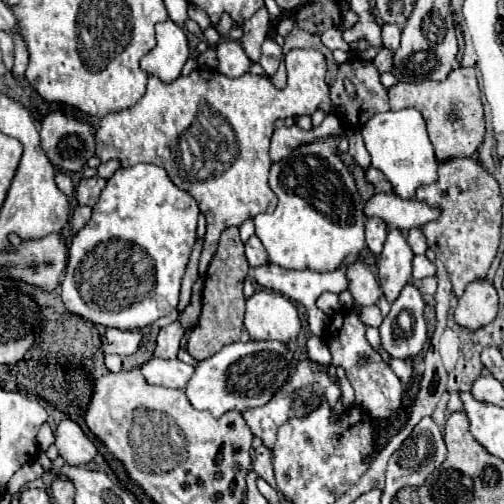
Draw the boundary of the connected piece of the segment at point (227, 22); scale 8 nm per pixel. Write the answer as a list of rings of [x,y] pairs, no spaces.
[[[223,14],[223,16],[213,24],[213,28],[219,32],[219,36],[221,36],[221,38],[225,38],[225,36],[229,34],[231,26],[233,26],[233,20],[231,20],[231,16],[229,16],[229,14]]]

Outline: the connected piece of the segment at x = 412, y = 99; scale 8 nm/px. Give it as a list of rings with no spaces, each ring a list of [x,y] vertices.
[[[457,68],[443,82],[399,82],[389,88],[389,100],[391,110],[411,106],[423,114],[437,160],[449,160],[453,156],[473,156],[477,152],[485,134],[485,118],[475,68]]]

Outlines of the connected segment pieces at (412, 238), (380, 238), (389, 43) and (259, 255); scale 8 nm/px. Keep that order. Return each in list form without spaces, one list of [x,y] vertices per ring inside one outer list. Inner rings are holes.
[[[411,228],[409,232],[407,232],[407,240],[409,240],[409,246],[411,246],[411,250],[415,252],[415,254],[425,254],[427,252],[427,238],[425,238],[425,234],[421,232],[421,228]]]
[[[377,216],[367,218],[367,224],[365,224],[365,242],[367,242],[367,246],[371,248],[371,252],[375,256],[381,254],[385,238],[387,238],[387,224],[381,218],[377,218]]]
[[[385,24],[383,26],[383,44],[389,50],[397,50],[399,48],[399,40],[401,40],[401,30],[395,24]]]
[[[251,236],[247,242],[245,242],[245,256],[249,260],[249,264],[255,268],[255,266],[263,266],[269,262],[267,258],[267,250],[265,246],[261,244],[261,240],[257,236]]]

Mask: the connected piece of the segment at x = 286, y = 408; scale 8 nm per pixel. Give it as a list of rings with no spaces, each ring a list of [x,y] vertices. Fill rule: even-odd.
[[[301,360],[295,368],[295,372],[289,378],[289,384],[285,384],[285,388],[281,388],[281,392],[277,392],[277,396],[273,396],[273,400],[261,408],[251,408],[247,410],[243,416],[251,428],[251,432],[255,436],[259,436],[263,440],[265,446],[273,446],[275,444],[275,434],[277,428],[289,418],[289,416],[303,416],[305,412],[311,412],[317,404],[319,398],[327,398],[329,404],[337,404],[341,396],[341,386],[339,382],[331,382],[327,376],[327,370],[323,370],[319,364],[311,362],[311,360]]]

